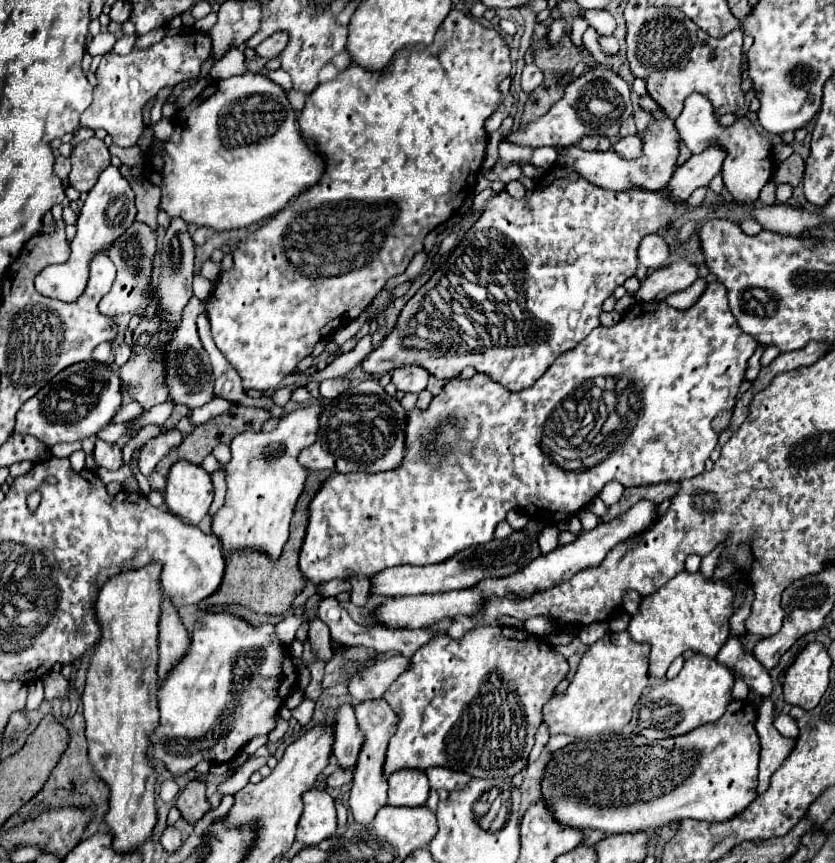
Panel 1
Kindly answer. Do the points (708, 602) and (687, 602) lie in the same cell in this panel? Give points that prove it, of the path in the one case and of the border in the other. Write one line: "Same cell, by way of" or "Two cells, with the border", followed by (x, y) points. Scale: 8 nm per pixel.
Same cell, by way of (697, 605)

